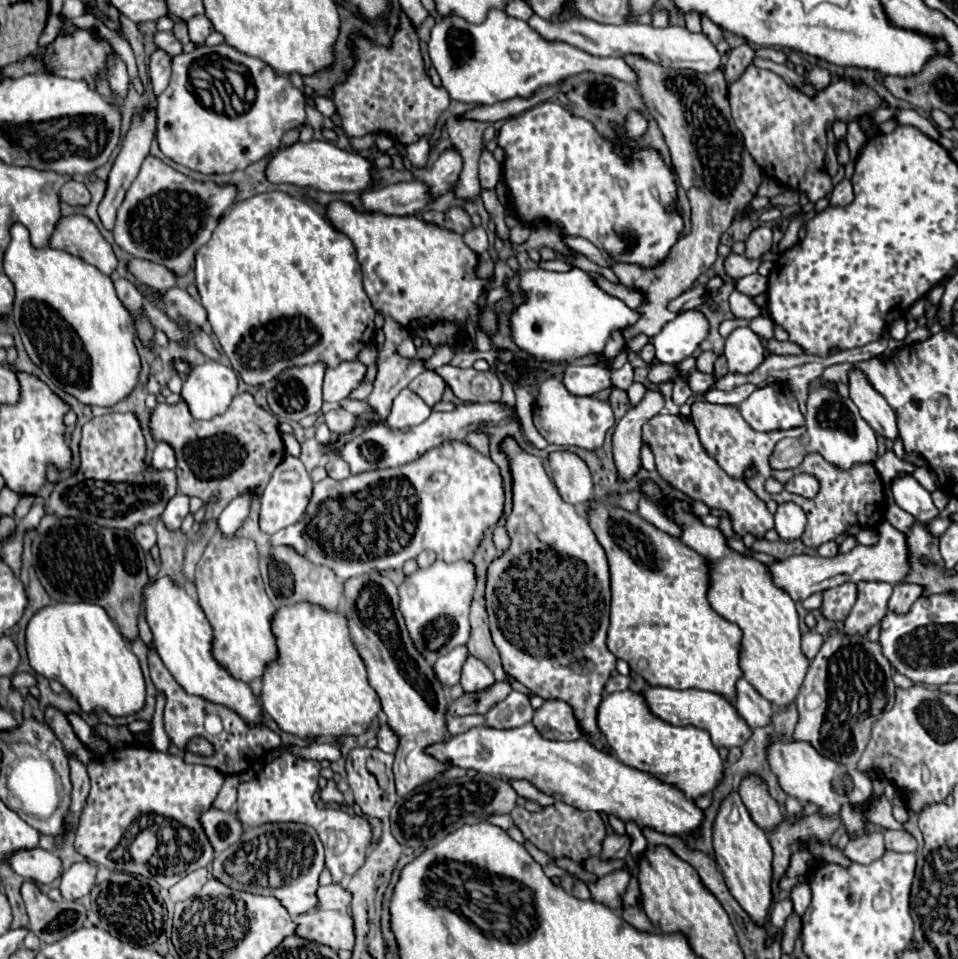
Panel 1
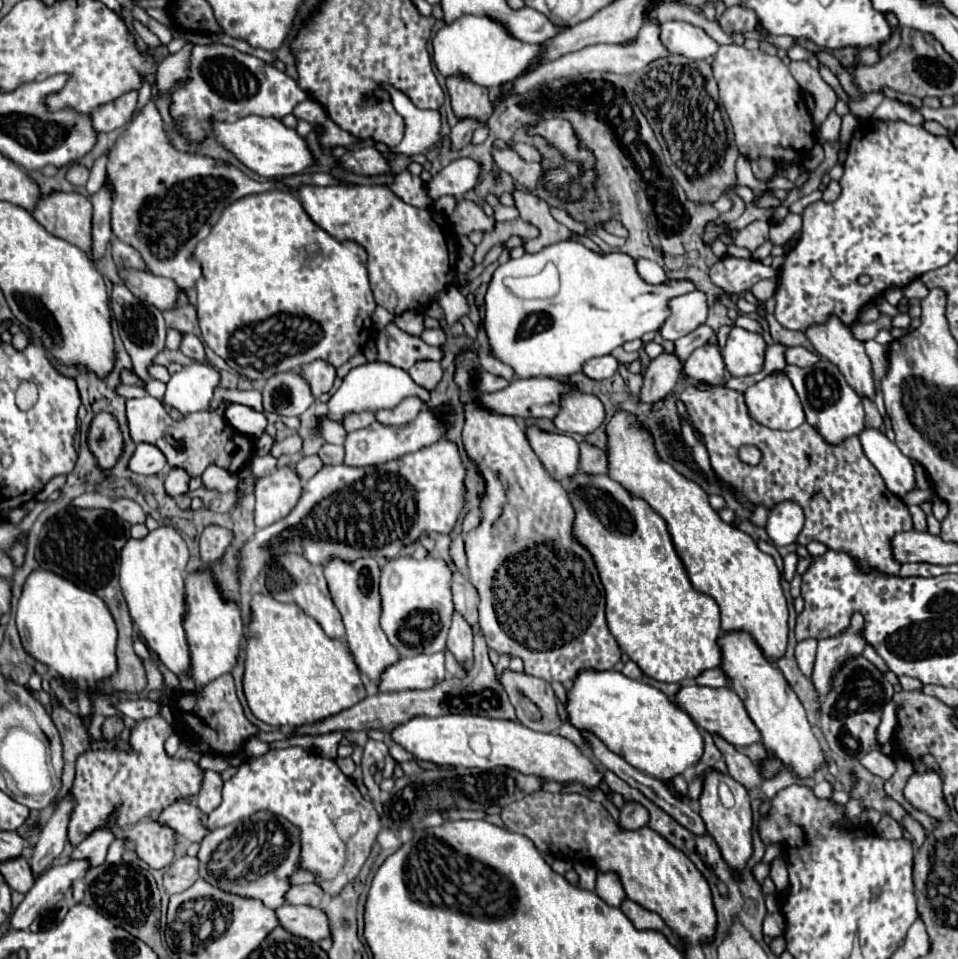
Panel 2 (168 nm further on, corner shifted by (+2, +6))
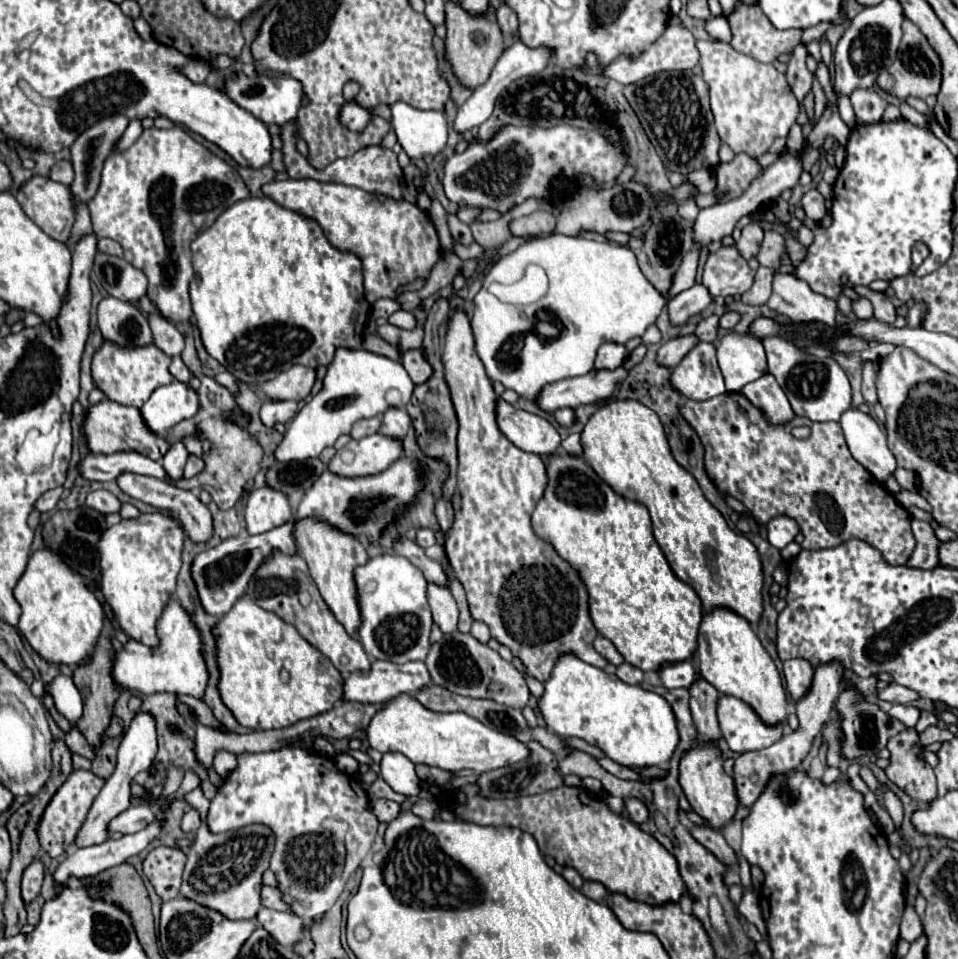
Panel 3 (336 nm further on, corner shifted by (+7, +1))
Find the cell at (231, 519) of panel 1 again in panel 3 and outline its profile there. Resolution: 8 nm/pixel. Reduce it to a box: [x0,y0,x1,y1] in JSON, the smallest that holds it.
[275,347,415,461]

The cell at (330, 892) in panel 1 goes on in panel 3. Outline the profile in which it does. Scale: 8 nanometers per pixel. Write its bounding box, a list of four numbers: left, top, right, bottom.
[261,885,287,911]

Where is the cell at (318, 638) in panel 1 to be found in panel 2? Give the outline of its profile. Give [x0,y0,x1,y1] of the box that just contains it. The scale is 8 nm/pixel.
[244,594,366,726]

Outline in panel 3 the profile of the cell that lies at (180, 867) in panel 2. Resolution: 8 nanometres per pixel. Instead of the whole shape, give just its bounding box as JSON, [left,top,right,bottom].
[143,845,185,901]

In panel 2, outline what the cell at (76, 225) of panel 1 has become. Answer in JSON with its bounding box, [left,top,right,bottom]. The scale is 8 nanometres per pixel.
[32,192,92,254]

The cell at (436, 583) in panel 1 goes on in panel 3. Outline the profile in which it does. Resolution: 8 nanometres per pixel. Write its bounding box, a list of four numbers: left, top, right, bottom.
[353,555,433,663]

